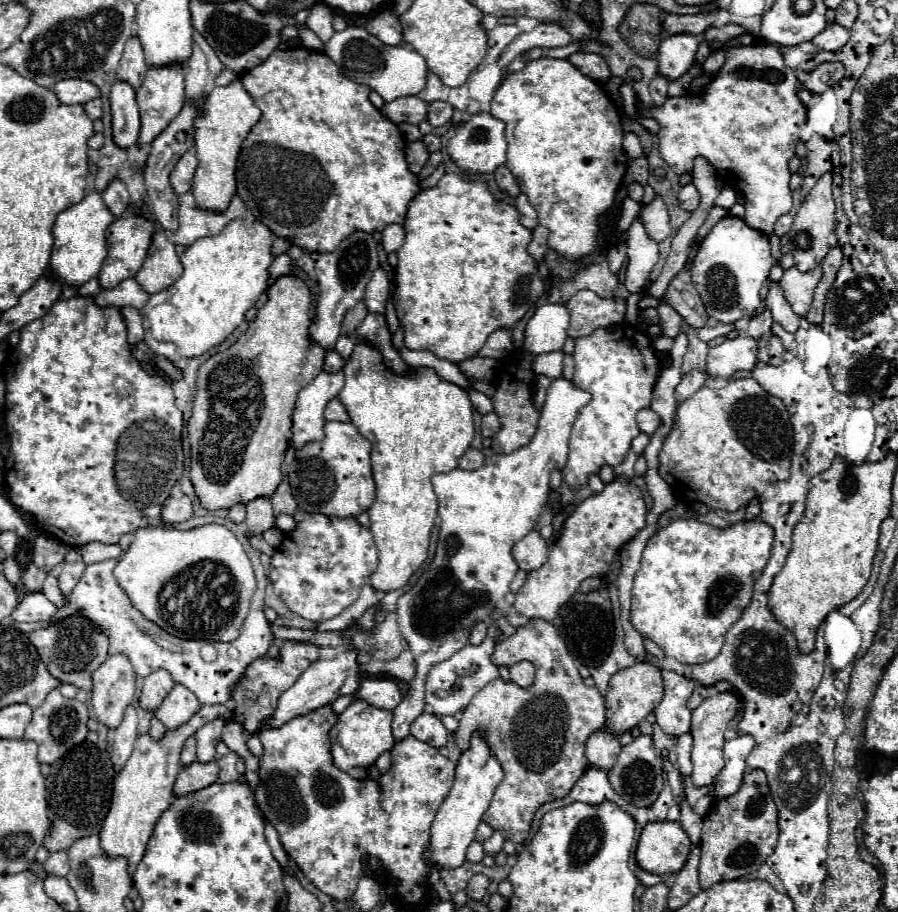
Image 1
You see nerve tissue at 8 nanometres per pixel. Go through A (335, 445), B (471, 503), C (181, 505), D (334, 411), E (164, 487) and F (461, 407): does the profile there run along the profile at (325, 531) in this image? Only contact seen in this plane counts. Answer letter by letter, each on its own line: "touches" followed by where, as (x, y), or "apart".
A: touches (326, 514)
B: apart
C: apart
D: apart
E: apart
F: touches (377, 553)

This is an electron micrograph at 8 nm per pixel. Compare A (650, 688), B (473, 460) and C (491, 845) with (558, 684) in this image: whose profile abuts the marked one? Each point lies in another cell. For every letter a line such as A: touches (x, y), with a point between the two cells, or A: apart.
A: touches (605, 710)
B: apart
C: touches (501, 832)

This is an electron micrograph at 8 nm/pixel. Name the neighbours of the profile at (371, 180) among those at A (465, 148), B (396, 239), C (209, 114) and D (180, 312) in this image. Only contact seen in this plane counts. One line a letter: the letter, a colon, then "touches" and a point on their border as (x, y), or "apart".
A: apart
B: touches (392, 223)
C: touches (248, 132)
D: touches (264, 225)

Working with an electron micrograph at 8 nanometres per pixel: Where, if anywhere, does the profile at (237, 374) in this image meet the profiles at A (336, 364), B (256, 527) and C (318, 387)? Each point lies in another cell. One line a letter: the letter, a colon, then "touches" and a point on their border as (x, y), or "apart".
A: touches (323, 360)
B: touches (257, 497)
C: touches (295, 403)

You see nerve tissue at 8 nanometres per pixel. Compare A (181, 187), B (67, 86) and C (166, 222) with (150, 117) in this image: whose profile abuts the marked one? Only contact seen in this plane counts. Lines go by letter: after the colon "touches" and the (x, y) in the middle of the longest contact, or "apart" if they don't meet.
A: apart
B: apart
C: touches (169, 123)

